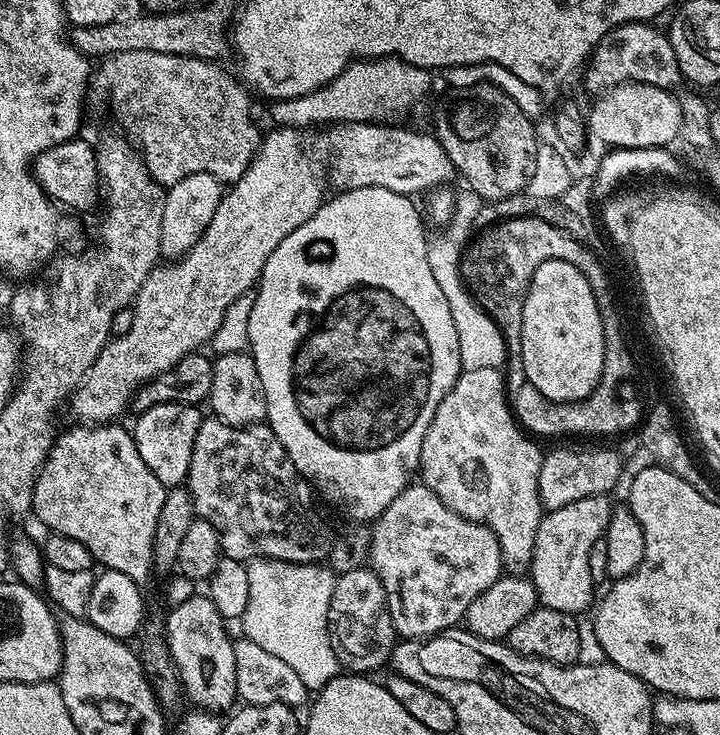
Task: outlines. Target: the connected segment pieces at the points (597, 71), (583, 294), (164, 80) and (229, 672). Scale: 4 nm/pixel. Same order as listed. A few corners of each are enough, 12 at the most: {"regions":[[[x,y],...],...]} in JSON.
{"regions":[[[619,24],[589,55],[584,84],[676,90],[682,84],[667,31]],[[567,259],[534,270],[527,383],[556,404],[600,385],[604,318]],[[126,50],[108,92],[159,184],[242,175],[250,92],[219,63]],[[211,596],[171,605],[166,633],[183,695],[227,713],[234,640]]]}

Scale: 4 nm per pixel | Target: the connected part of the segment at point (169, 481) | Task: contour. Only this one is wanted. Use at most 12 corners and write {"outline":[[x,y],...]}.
{"outline":[[159,404],[130,431],[165,489],[188,479],[201,409]]}

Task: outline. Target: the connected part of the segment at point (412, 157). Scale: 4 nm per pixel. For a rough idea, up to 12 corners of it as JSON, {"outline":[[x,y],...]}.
{"outline":[[384,122],[335,125],[334,184],[415,197],[454,176],[444,144]]}

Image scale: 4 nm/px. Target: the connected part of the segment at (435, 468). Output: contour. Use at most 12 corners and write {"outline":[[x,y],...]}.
{"outline":[[501,369],[461,371],[418,476],[532,563],[544,452]]}

